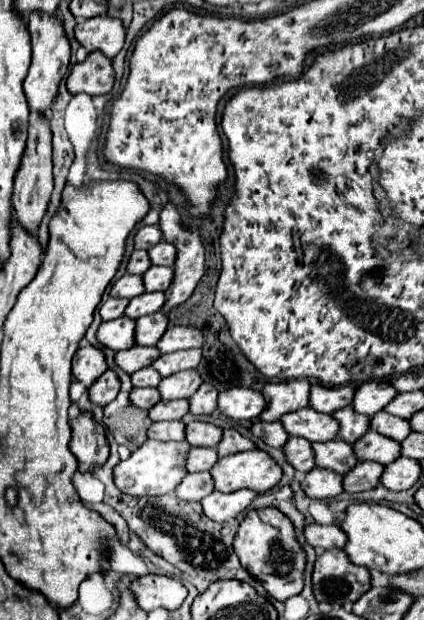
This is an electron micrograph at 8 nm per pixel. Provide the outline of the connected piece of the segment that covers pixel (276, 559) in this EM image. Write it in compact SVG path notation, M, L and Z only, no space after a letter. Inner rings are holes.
M264 507L252 509L246 513L244 521L238 527L234 537L234 551L242 563L242 567L262 583L270 597L278 601L286 601L292 595L298 595L304 587L302 575L306 569L306 551L296 541L292 521L280 513L278 509ZM270 571L270 573L266 573Z

